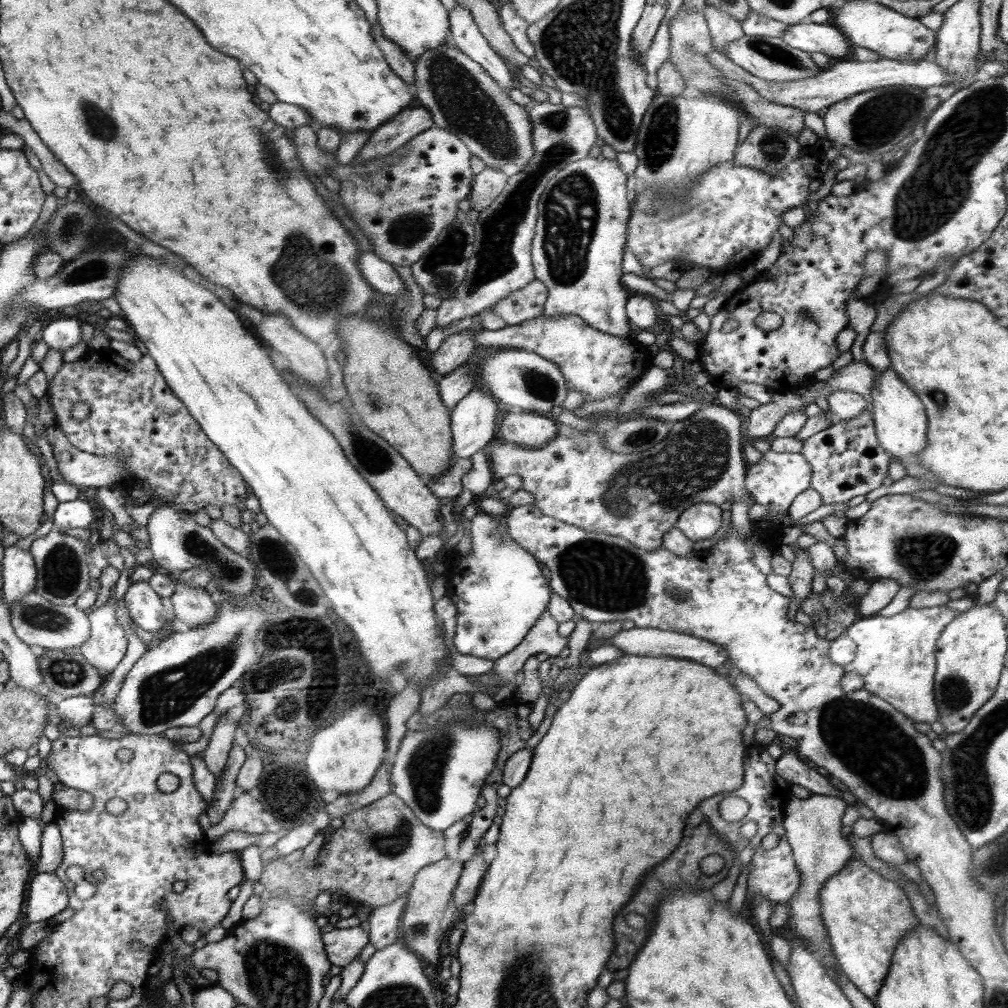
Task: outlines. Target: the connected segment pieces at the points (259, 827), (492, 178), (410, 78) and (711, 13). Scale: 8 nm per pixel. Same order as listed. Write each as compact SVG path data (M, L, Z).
M244 791L232 802L221 822L204 831L208 843L220 838L226 831L242 831L250 834L265 833L267 827L260 819L264 808L255 794L255 792Z
M486 167L482 172L474 175L472 192L469 195L471 210L480 212L487 208L508 185L509 176L502 171Z
M376 23L376 27L372 29L374 32L374 42L378 49L384 55L388 66L406 83L414 86L415 84L415 66L408 59L406 53L394 43L386 39L382 34L381 24Z
M707 2L703 13L709 26L713 50L724 54L722 47L726 43L740 39L744 34L741 21L732 18L727 12L716 8L713 4L707 4Z

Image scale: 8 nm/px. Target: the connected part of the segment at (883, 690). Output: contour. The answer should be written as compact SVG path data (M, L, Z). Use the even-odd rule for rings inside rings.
M946 605L920 609L907 606L892 615L883 612L858 618L845 632L856 643L857 651L853 662L846 664L843 671L859 674L864 679L864 689L889 702L913 722L936 722L936 643L958 613Z

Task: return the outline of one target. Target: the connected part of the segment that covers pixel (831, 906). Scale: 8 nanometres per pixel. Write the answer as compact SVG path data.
M855 851L846 866L830 877L819 892L820 916L835 962L864 996L875 1000L898 943L920 925L905 892L866 867Z

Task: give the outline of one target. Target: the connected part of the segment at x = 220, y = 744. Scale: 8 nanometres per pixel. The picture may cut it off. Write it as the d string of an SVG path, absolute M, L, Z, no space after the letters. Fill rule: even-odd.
M223 712L217 720L202 760L215 778L221 778L223 775L230 749L234 744L234 731L237 726L238 722L229 720L227 712Z

